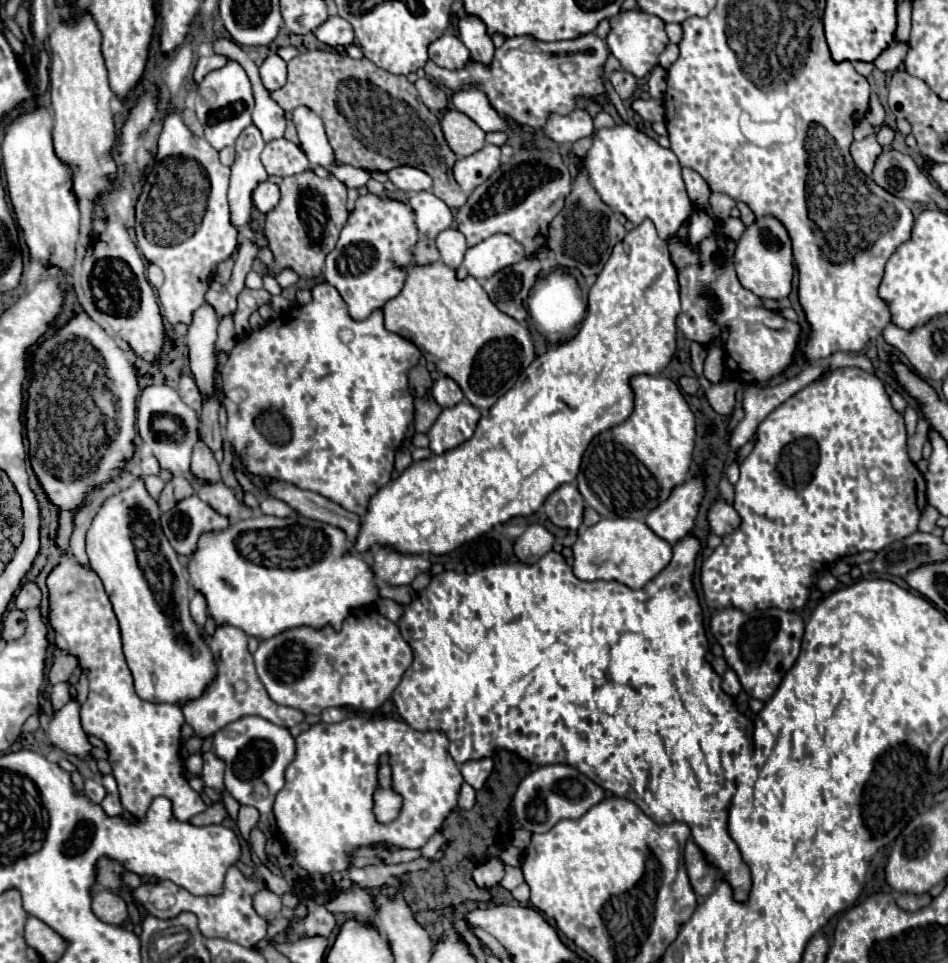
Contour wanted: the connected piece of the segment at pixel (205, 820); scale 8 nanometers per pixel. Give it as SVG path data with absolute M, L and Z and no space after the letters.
M213 803L207 811L195 815L189 819L191 825L213 825L213 823L223 823L227 819L227 811L223 803Z

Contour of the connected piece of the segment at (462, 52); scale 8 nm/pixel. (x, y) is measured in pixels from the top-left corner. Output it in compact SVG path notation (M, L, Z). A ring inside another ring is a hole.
M443 33L429 45L429 59L445 69L459 69L469 63L469 51L453 33Z

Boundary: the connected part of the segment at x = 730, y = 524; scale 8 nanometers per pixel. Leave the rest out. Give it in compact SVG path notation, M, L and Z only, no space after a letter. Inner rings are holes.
M721 499L721 501L713 503L713 507L709 511L709 523L711 523L713 533L717 533L717 535L723 537L723 535L735 531L739 527L741 519L739 519L737 511Z

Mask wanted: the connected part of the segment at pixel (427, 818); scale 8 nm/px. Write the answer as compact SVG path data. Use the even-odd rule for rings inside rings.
M355 715L333 725L317 723L309 731L301 733L295 741L297 741L297 753L285 771L285 787L277 793L273 811L275 811L277 827L281 831L281 839L285 841L287 849L295 855L299 867L311 873L311 877L305 877L295 887L299 899L311 899L311 897L317 899L319 895L309 887L309 881L325 879L325 875L333 871L345 871L351 861L349 851L355 847L365 847L377 841L385 841L409 849L423 847L427 839L441 829L451 809L457 807L457 795L463 783L463 775L447 753L449 739L443 733L421 733L409 727L405 721L397 721L397 719L381 719L381 717L367 719L363 715ZM383 753L391 755L393 787L403 797L401 815L389 825L377 823L371 811L373 793L379 787L377 763Z

